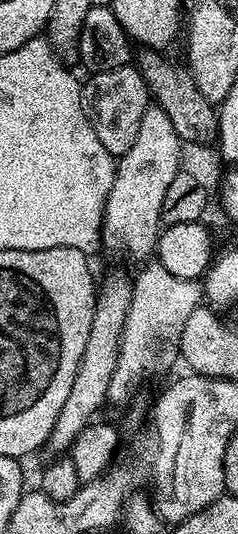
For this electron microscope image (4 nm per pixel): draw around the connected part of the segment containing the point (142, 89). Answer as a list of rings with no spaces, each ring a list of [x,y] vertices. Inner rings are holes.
[[[134,63],[117,66],[117,70],[94,73],[90,79],[88,84],[86,81],[82,85],[87,116],[91,120],[93,130],[97,130],[97,138],[101,138],[101,146],[105,146],[111,156],[118,158],[123,156],[137,139],[141,117],[149,107],[147,83]]]

